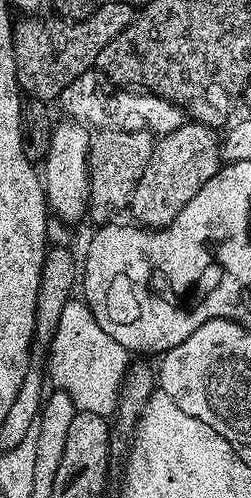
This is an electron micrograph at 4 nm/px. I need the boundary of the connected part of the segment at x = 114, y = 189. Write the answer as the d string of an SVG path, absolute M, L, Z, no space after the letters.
M101 129L92 136L90 145L89 145L89 210L87 212L88 218L91 220L94 219L94 224L104 225L114 217L120 216L117 215L120 211L124 212L129 206L129 199L135 193L135 185L139 185L139 177L143 177L143 169L147 169L147 161L151 161L151 149L153 148L155 139L150 132L143 131L111 131L108 129Z

